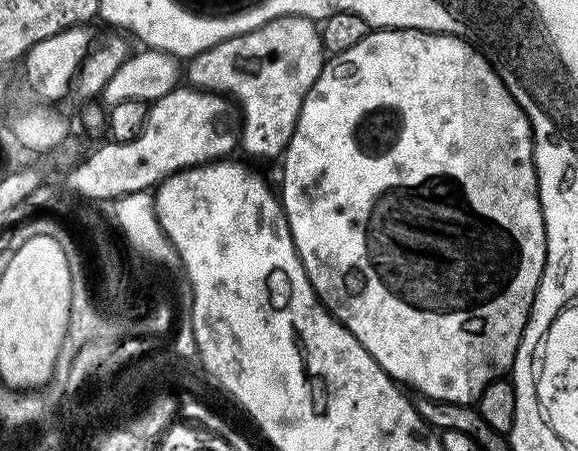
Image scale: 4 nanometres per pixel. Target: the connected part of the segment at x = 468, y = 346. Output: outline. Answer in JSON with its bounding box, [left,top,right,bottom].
[282,28,546,405]

